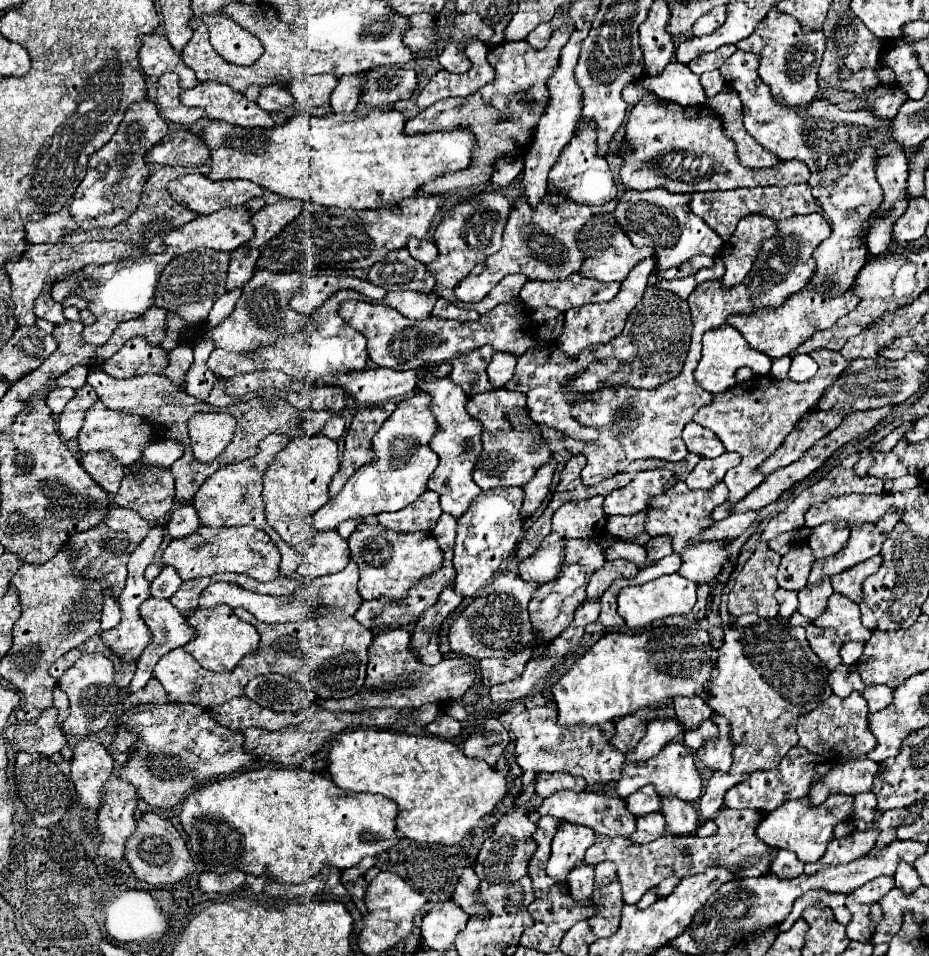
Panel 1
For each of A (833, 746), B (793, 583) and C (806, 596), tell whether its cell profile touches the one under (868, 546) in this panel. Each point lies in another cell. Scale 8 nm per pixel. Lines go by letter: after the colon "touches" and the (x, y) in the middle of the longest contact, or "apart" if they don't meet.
A: apart
B: touches (810, 571)
C: touches (820, 582)

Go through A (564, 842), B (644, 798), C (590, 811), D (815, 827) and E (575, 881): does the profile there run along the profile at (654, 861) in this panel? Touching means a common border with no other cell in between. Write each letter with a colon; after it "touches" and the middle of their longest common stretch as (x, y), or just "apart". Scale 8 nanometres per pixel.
A: touches (588, 848)
B: apart
C: touches (612, 836)
D: touches (757, 835)
E: touches (588, 864)

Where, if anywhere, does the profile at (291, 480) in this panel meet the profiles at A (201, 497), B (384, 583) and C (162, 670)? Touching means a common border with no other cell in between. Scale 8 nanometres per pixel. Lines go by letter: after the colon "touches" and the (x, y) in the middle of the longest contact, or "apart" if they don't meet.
A: touches (266, 518)
B: touches (348, 549)
C: touches (332, 573)

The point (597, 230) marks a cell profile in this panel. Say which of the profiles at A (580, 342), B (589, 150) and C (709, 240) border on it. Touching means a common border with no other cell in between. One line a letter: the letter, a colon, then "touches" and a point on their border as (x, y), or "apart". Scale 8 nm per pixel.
A: touches (634, 266)
B: touches (602, 205)
C: touches (626, 233)

